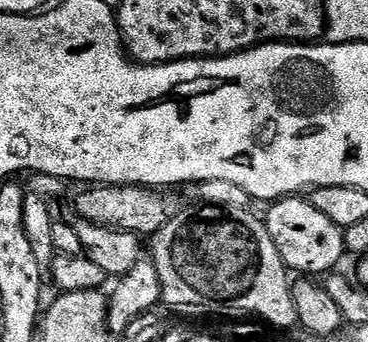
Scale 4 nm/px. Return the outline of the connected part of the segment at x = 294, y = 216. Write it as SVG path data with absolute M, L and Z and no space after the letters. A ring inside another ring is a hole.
M286 196L275 202L278 203L264 214L264 221L268 236L272 236L272 244L276 244L276 252L280 252L284 265L291 271L299 270L298 274L302 276L325 275L333 271L342 254L347 253L343 227L328 220L328 216L324 216L324 212L320 212L305 197Z

